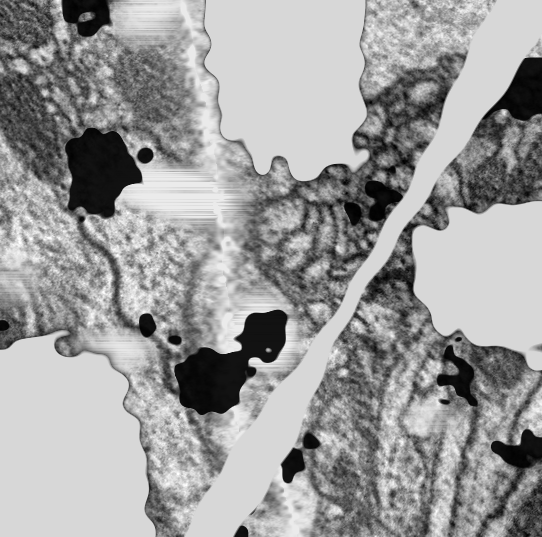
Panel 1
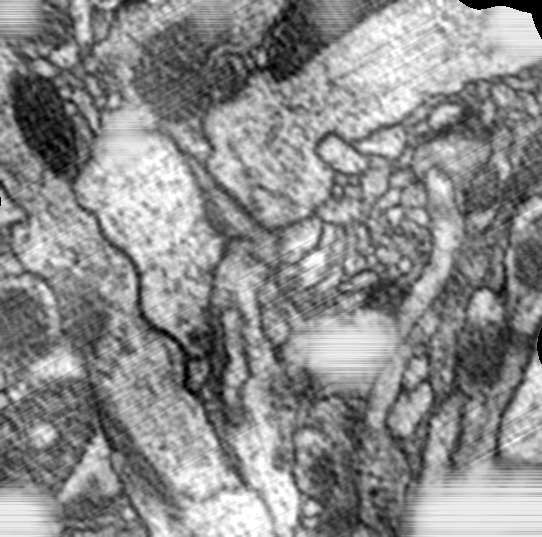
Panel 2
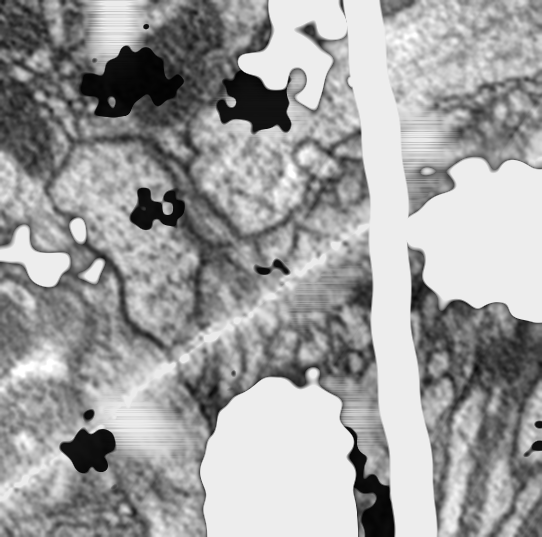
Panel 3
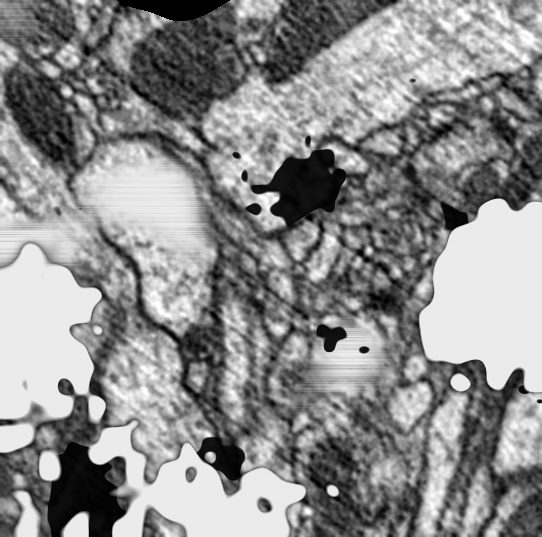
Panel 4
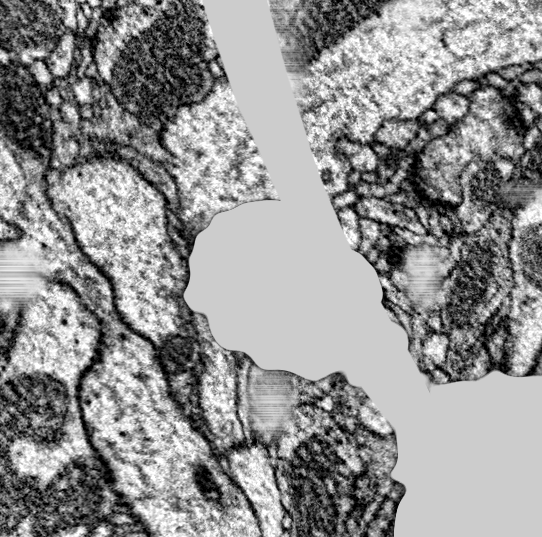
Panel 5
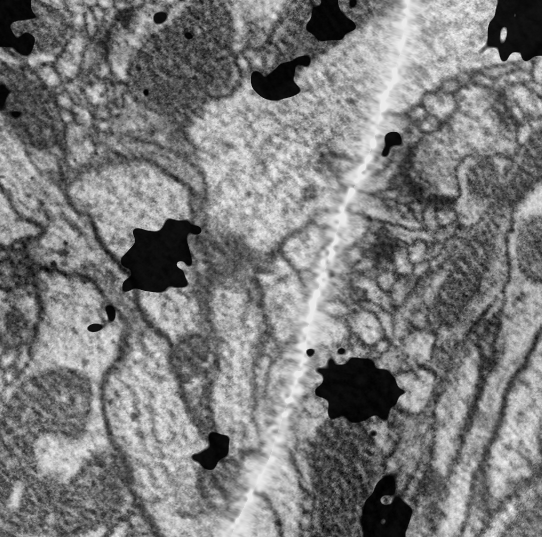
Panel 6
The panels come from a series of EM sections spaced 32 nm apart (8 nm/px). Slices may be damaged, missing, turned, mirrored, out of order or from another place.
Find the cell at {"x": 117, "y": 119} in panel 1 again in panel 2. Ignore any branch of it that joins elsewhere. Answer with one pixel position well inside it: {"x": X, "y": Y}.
{"x": 162, "y": 53}

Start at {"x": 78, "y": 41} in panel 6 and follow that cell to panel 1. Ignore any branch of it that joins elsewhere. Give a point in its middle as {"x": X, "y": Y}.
{"x": 45, "y": 55}

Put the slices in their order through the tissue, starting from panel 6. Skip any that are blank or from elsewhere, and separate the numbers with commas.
6, 5, 4, 3, 2, 1

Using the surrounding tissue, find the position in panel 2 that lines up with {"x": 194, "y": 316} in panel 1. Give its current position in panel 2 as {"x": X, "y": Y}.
{"x": 212, "y": 318}

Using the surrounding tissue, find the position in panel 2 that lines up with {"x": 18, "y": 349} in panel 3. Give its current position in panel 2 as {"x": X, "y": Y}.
{"x": 36, "y": 344}

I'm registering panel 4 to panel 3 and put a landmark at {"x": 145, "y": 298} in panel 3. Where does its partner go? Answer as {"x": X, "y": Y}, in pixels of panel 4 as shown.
{"x": 161, "y": 293}

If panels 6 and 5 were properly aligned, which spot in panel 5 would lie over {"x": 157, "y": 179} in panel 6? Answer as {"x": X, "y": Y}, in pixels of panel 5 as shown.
{"x": 132, "y": 183}

